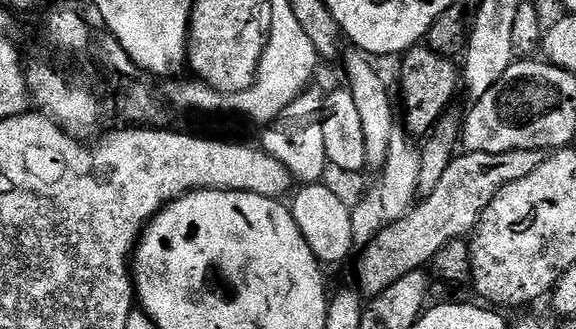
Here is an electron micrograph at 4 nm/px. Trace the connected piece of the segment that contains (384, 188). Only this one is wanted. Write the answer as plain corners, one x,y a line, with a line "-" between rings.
397,132
392,135
390,152
384,165
379,167
380,179
373,184
372,194
366,195
357,206
351,207
352,236
357,247
367,246
386,227
408,217
418,198
420,156
417,143
407,133

